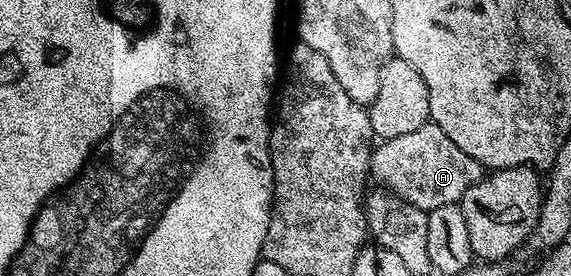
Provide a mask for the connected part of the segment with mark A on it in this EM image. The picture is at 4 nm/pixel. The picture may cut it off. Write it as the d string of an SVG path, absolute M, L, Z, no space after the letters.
M431 122L399 138L380 140L372 149L370 172L385 189L427 213L438 206L459 204L466 190L482 179L482 165L470 158L466 150L458 150L440 127Z

